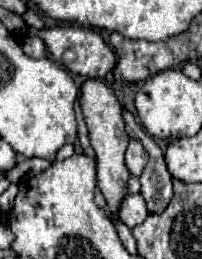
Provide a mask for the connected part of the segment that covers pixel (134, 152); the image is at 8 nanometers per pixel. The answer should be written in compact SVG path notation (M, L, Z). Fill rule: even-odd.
M132 139L128 143L128 149L126 149L126 165L128 165L130 173L138 177L146 165L146 161L148 161L148 153L146 153L144 145L140 141Z

